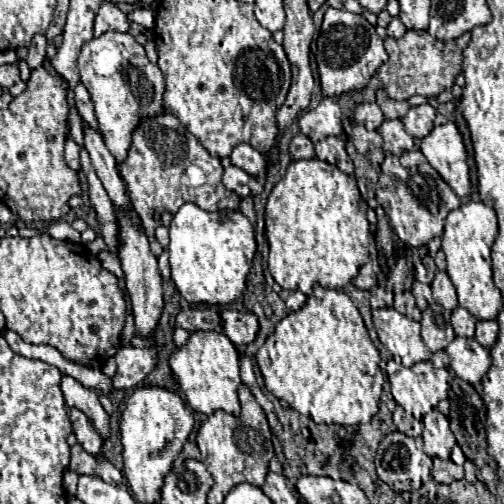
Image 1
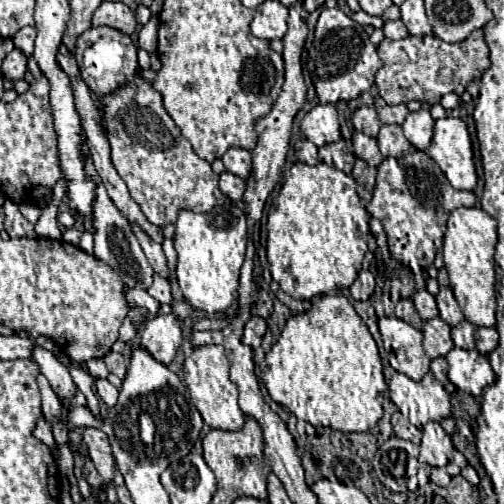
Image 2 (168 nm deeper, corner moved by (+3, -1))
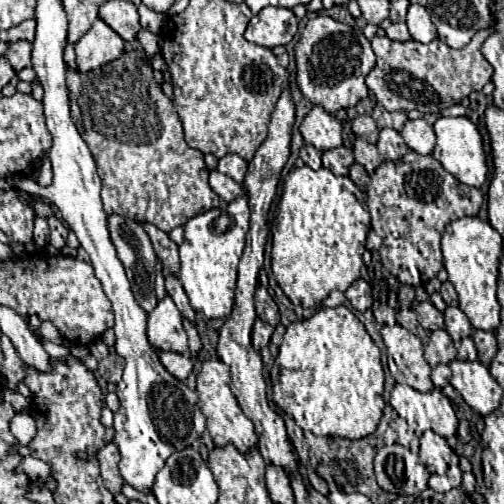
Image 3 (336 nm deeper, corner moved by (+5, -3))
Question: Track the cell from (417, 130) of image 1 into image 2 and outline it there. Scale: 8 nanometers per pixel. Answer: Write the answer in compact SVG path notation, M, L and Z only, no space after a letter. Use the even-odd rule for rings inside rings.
M419 109L415 113L409 113L405 123L401 125L403 127L403 133L405 137L409 139L409 143L417 149L425 149L429 143L431 143L431 137L433 137L433 117L429 115L429 111L425 109Z

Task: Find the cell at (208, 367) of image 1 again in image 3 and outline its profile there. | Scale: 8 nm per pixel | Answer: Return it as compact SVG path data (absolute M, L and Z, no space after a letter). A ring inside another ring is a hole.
M207 359L197 375L197 393L199 393L199 407L207 417L207 429L217 447L235 445L243 455L249 455L251 449L257 447L257 435L253 431L253 423L243 415L233 391L231 391L231 377L229 367L221 359Z

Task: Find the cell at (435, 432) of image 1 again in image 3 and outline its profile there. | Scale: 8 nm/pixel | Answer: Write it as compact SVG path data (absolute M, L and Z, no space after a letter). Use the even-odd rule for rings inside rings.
M425 431L421 437L421 449L419 449L419 463L429 471L429 473L439 473L443 475L447 471L449 459L451 459L451 449L447 441L433 431Z

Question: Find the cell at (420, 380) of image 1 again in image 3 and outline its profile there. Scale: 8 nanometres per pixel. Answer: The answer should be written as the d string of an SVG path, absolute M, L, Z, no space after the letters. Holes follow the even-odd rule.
M395 385L391 393L391 407L403 417L409 427L421 437L427 429L443 435L445 439L457 433L457 415L451 401L437 389L429 393L419 393L409 385Z

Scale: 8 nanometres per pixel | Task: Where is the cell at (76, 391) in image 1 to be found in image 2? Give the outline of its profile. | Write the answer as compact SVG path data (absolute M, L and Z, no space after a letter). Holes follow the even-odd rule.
M35 347L33 361L41 367L41 373L47 377L47 381L51 383L51 387L59 399L73 399L77 395L79 389L77 389L71 373L67 371L65 365L61 365L57 361L57 357L51 351L47 351L43 347Z

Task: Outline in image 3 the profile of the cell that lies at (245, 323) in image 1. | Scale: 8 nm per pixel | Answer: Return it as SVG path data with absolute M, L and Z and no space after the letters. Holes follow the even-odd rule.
M261 319L255 321L253 325L253 333L251 333L251 339L253 339L253 347L259 351L261 347L265 347L271 339L271 333L273 333L273 327Z

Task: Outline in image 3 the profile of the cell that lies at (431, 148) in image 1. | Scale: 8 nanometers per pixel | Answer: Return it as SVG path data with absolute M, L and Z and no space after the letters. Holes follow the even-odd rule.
M439 117L435 121L435 135L437 135L437 145L433 151L433 157L441 161L441 165L453 173L461 183L481 187L487 179L489 167L487 167L487 157L485 157L485 145L479 129L467 119L467 117Z

